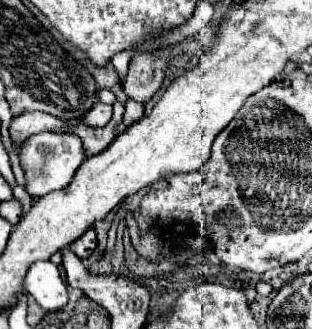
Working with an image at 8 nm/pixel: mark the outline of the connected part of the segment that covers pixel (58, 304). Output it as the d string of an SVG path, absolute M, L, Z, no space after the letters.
M38 261L30 265L24 277L24 291L32 295L46 311L58 311L68 301L60 271L50 261Z

